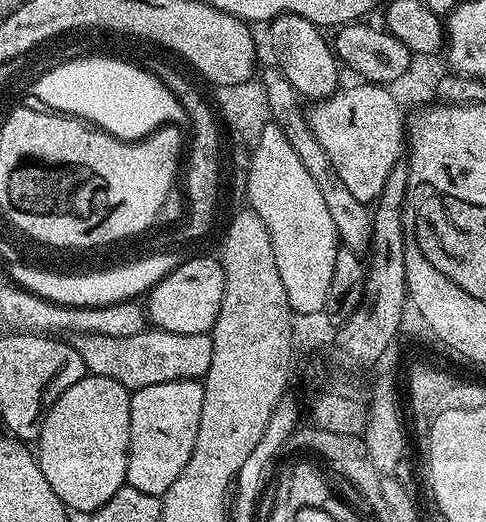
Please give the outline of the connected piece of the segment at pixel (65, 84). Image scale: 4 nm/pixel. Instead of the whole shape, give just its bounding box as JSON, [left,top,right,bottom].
[35,57,157,141]

